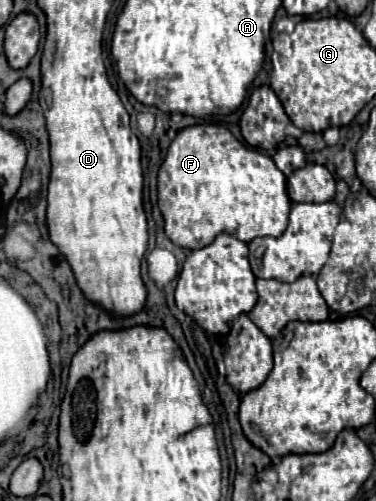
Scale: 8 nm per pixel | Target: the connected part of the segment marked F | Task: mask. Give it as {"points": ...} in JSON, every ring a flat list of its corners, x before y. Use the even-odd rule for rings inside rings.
{"points":[[194,125,182,129,168,147,166,159,158,171,158,207,164,217,164,231,168,239,184,249,202,249,210,245,216,235,228,233,244,243,256,237,278,237,288,225,292,201,286,191,286,177,274,161,252,147,242,145,222,125]]}

